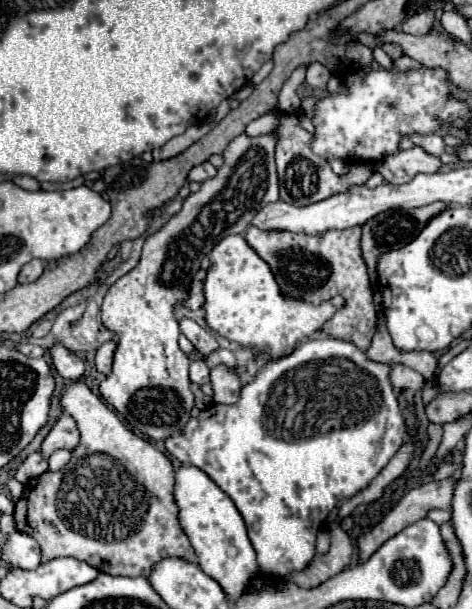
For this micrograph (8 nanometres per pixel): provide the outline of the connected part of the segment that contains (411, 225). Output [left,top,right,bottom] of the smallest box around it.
[361,202,445,282]

